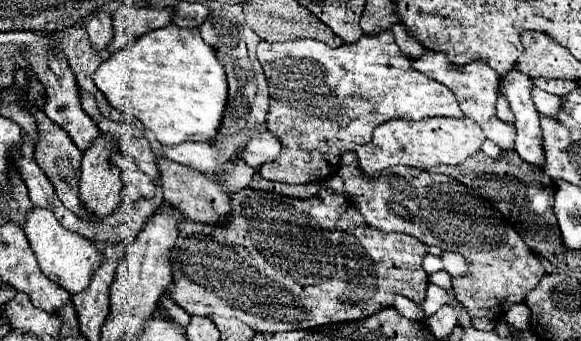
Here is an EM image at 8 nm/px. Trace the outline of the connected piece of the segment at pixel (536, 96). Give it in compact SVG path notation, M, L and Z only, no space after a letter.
M532 87L532 101L542 117L556 117L556 113L560 111L560 97L544 93L542 89Z

